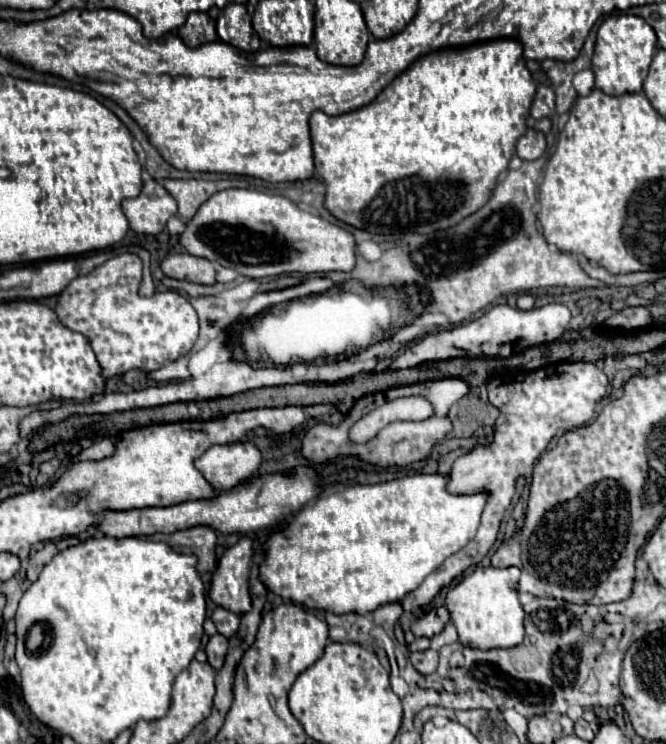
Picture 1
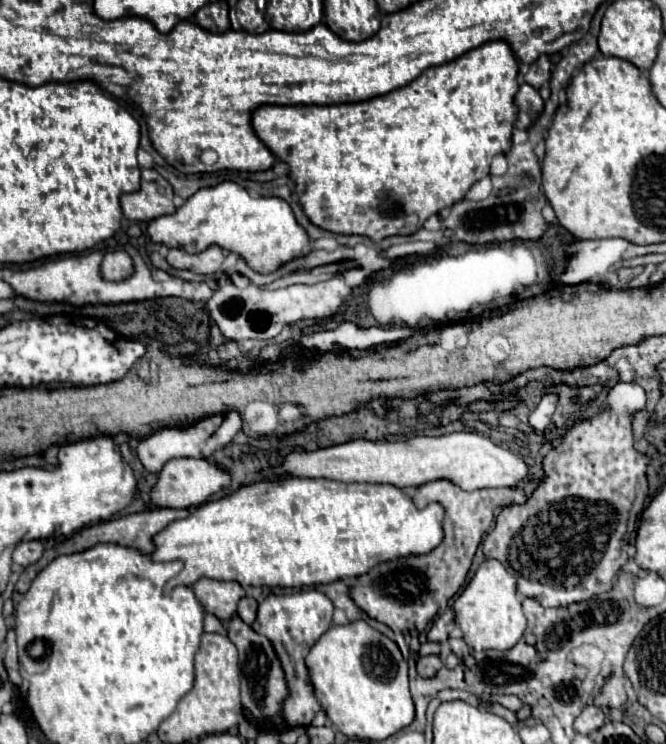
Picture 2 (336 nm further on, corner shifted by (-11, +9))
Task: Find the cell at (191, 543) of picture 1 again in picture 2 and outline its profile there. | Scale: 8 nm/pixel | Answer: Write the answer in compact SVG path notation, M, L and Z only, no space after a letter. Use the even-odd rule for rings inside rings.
M153 508L153 510L145 510L145 512L137 512L137 514L129 514L129 516L121 516L121 518L115 518L115 520L107 520L107 522L99 522L95 526L89 526L89 528L83 528L81 532L61 540L59 544L55 544L53 548L45 550L45 554L31 566L25 568L25 572L19 576L17 584L15 584L15 590L19 594L25 594L31 580L35 578L37 572L41 572L49 562L53 562L57 556L63 556L63 554L75 554L75 552L83 552L87 548L93 548L95 544L119 544L119 546L127 546L127 548L133 548L141 554L151 554L153 552L153 542L151 538L155 536L155 532L163 530L169 522L177 520L177 518L183 518L187 516L189 512L187 510L171 510L171 508Z

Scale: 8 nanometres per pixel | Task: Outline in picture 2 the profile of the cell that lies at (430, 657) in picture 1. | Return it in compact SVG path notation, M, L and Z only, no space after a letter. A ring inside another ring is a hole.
M421 656L417 662L417 674L423 678L433 678L437 670L443 666L439 656Z

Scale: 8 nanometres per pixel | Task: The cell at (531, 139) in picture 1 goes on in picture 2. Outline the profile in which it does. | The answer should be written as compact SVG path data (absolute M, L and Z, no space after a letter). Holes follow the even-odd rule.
M523 82L515 94L515 106L517 106L515 126L517 128L529 128L535 122L537 114L543 110L543 100L533 86Z

